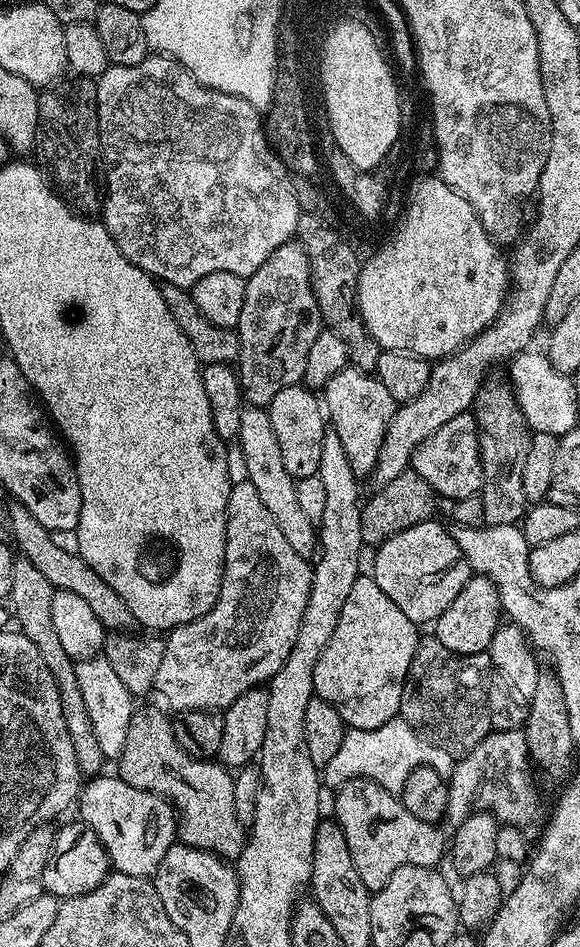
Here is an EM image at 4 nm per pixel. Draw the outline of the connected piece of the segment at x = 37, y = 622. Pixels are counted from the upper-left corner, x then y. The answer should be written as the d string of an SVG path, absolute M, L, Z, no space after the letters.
M13 559L12 569L14 578L10 582L11 611L14 613L14 624L19 632L34 646L38 646L38 654L42 654L42 662L54 674L54 682L58 686L58 692L62 698L64 717L66 718L66 730L70 730L70 742L74 742L74 756L78 758L78 770L81 777L91 778L101 775L106 757L99 745L98 738L94 736L94 726L90 726L90 714L86 714L86 701L82 699L82 689L78 687L76 666L66 654L66 649L61 645L58 633L54 631L53 603L56 589L46 580L45 575L34 566L34 563L23 559Z

